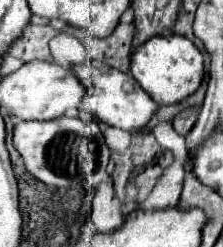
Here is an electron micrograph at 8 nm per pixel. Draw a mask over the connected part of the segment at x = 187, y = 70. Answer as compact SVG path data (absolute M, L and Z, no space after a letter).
M163 34L163 36L153 36L151 40L147 40L147 44L139 46L133 52L131 74L159 106L169 106L197 92L205 76L205 66L199 48L189 38L179 34Z

